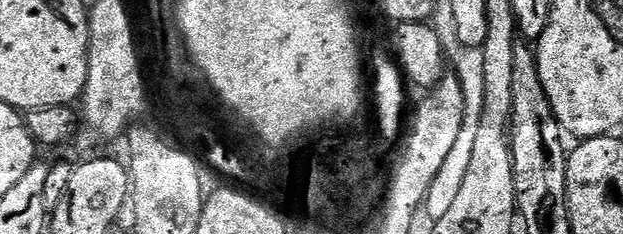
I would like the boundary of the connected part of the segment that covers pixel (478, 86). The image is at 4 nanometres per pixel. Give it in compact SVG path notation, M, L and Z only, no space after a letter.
M444 17L439 23L436 23L436 30L440 37L441 49L449 61L453 74L460 81L461 93L464 97L463 119L459 135L456 137L455 144L452 145L451 152L448 153L447 160L444 161L440 171L436 173L436 178L429 187L429 194L425 202L433 209L440 210L434 211L434 216L439 218L441 212L447 211L449 206L456 201L456 196L460 193L460 188L464 183L465 174L468 173L469 162L472 161L473 143L476 141L477 132L480 129L480 117L483 116L484 55L481 47L468 47L458 41L458 33L452 18Z

